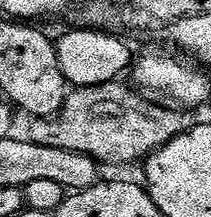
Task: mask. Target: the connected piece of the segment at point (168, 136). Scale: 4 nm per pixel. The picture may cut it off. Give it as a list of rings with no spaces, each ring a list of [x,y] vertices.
[[[116,80],[111,84],[74,88],[55,118],[32,118],[24,138],[37,146],[87,154],[103,165],[129,165],[146,160],[155,150],[193,127],[195,119],[187,114],[190,112],[145,101],[142,92],[131,90],[125,83]]]

